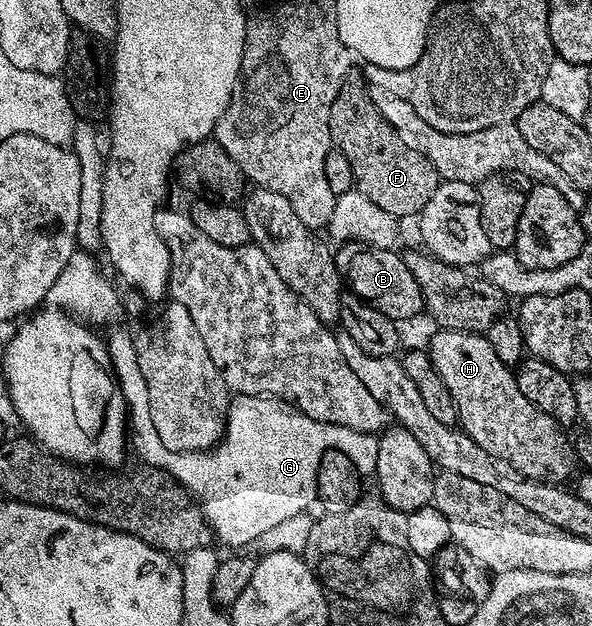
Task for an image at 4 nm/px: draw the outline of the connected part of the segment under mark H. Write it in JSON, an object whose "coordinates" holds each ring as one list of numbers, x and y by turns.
{"coordinates":[[438,328,430,337,428,353,456,404,457,425,476,444,540,482,562,484,570,473,575,473,572,438,556,419,524,396,515,371,496,356,496,348,481,333]]}

